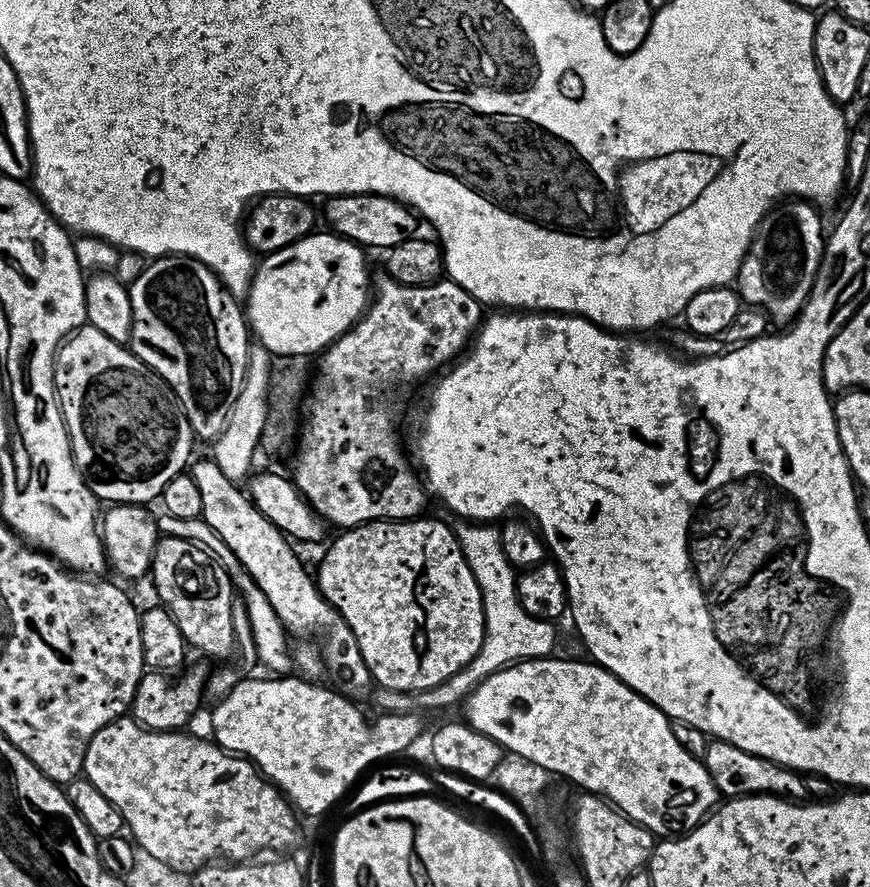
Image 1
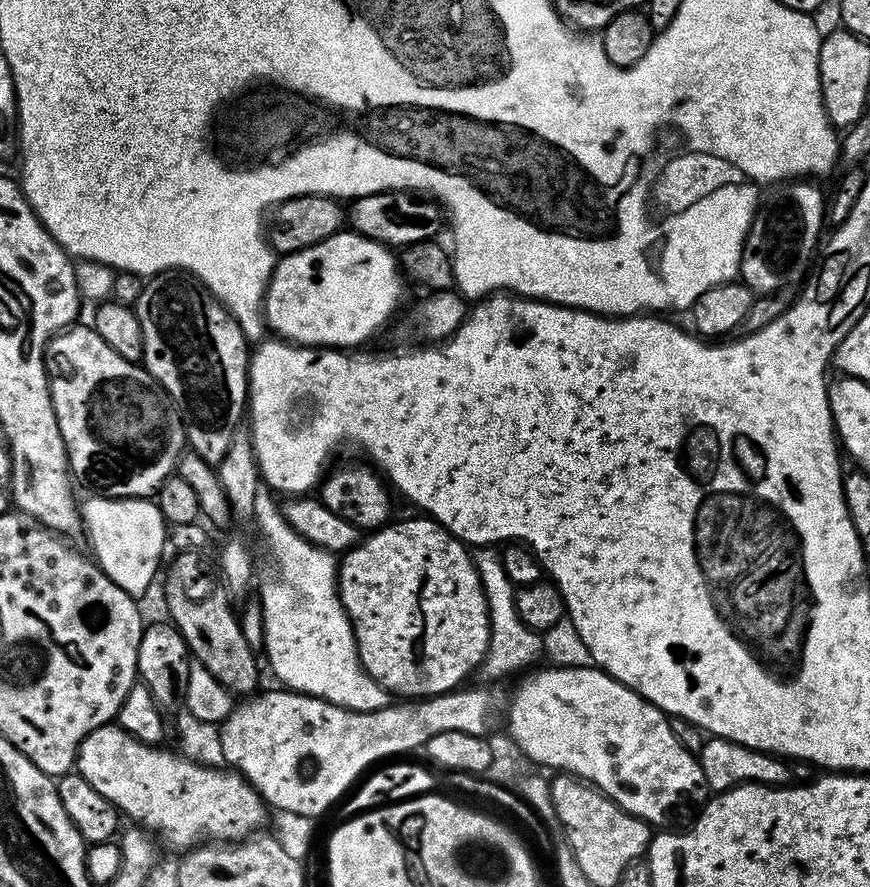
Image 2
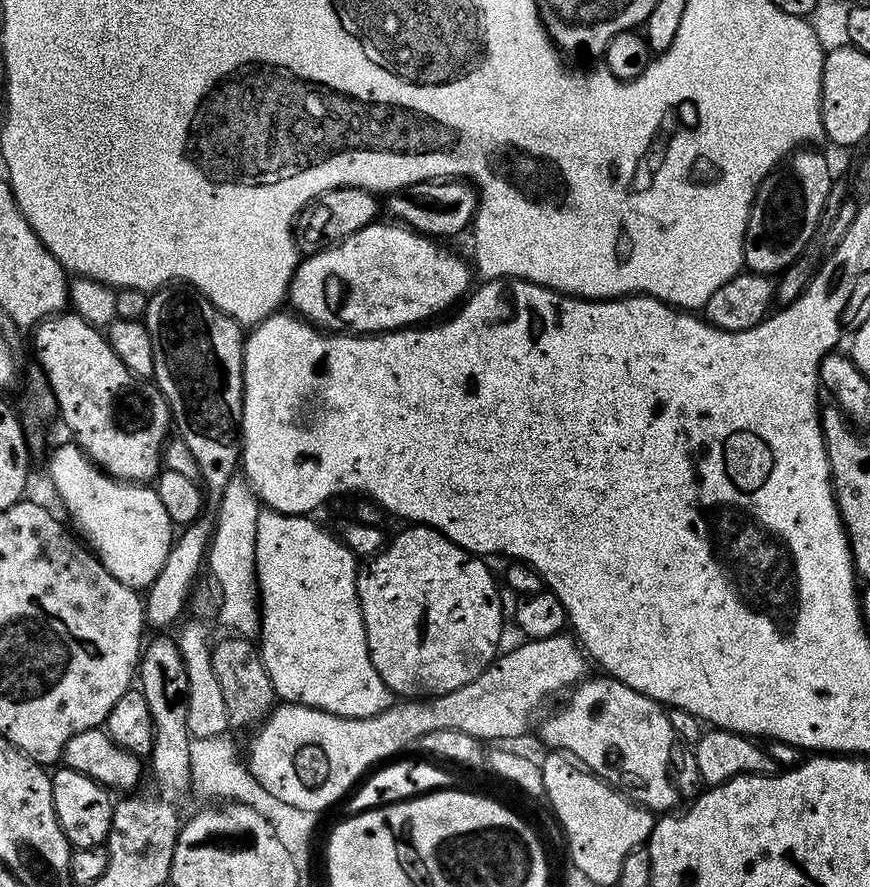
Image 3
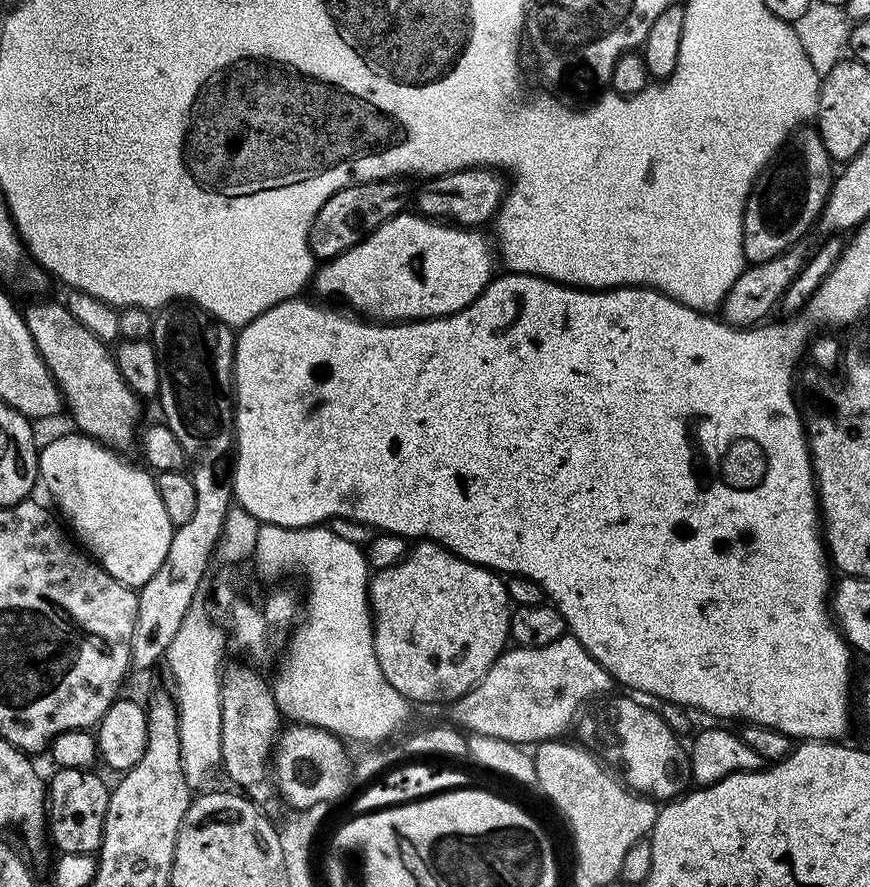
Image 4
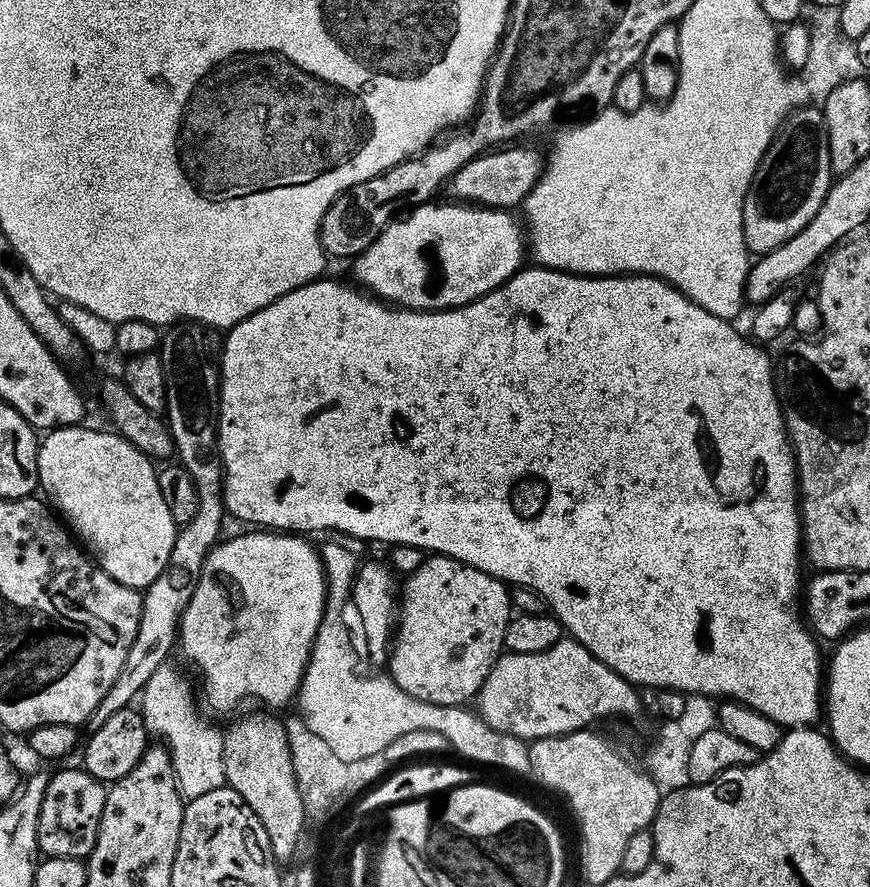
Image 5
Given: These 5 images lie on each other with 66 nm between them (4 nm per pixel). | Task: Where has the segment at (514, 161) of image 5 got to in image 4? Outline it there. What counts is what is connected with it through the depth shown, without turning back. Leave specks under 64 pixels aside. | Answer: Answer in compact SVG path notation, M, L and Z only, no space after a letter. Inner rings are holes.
M463 168L457 172L445 172L443 176L434 176L423 181L424 189L420 193L415 193L415 211L421 216L427 216L433 220L441 222L451 222L457 226L484 226L496 215L496 209L504 200L506 191L506 180L499 171L490 168Z

